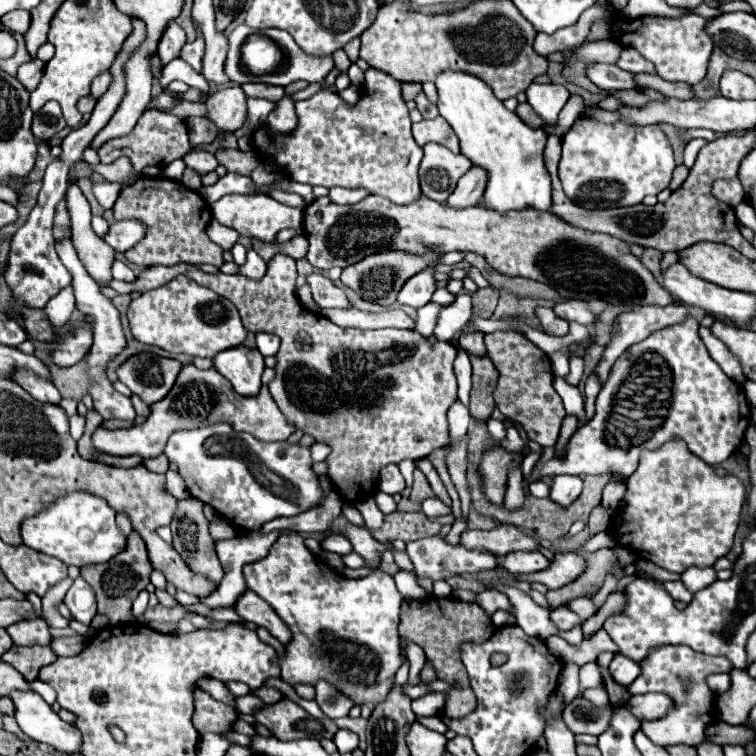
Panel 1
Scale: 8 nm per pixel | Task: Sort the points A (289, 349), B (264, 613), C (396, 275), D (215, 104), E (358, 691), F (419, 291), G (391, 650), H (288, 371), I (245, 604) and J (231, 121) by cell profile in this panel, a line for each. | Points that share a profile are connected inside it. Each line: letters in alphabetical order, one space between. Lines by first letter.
A H
B I
C
D J
E G
F

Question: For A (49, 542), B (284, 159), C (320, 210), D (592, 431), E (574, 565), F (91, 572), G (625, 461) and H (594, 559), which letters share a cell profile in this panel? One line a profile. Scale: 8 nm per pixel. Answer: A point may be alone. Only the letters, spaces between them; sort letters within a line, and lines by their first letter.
A
B
C
D G
E
F
H

